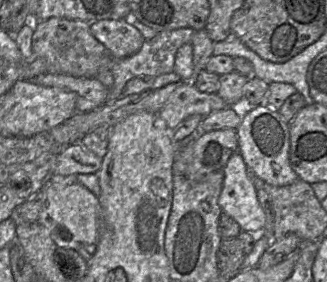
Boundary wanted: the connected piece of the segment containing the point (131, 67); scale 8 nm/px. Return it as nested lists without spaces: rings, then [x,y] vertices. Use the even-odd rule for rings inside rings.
[[[189,27],[157,32],[153,38],[144,39],[137,53],[116,60],[111,68],[113,85],[109,89],[108,102],[121,97],[125,84],[132,78],[157,77],[174,71],[178,49],[190,44],[194,33]]]

